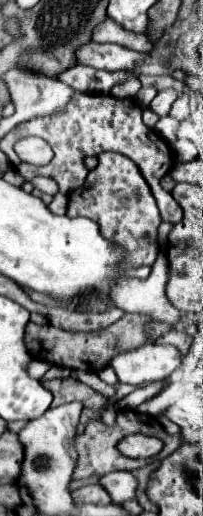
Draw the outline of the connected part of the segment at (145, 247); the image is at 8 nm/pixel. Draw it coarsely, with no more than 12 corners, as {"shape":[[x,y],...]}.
{"shape":[[98,155],[68,195],[126,247],[132,265],[158,257],[156,199],[135,163]]}

